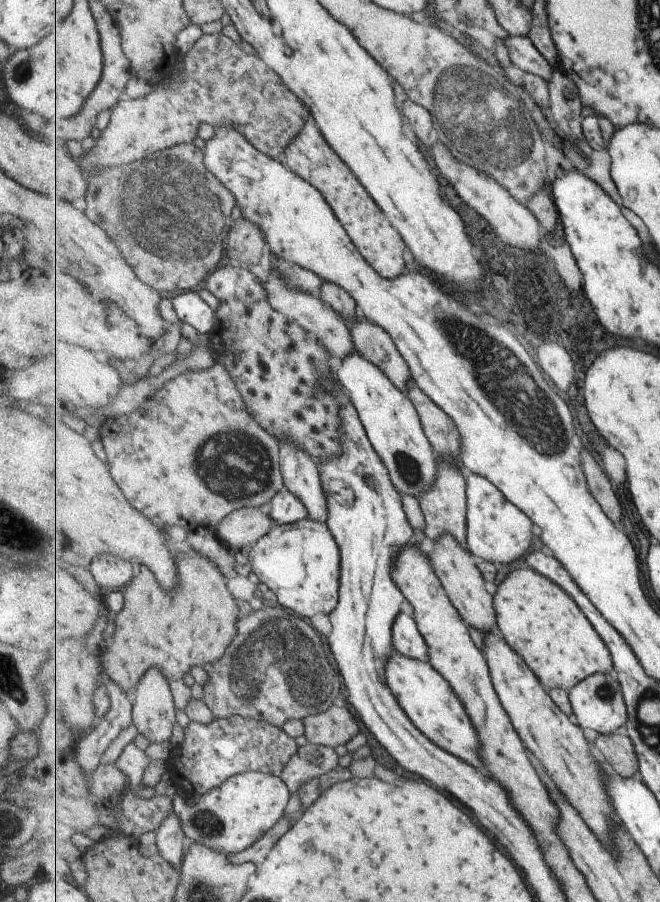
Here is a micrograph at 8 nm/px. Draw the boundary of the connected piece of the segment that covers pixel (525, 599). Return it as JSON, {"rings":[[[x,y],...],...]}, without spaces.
{"rings":[[[521,568],[509,573],[494,595],[494,608],[497,614],[496,624],[504,639],[535,672],[547,692],[551,689],[570,692],[588,677],[615,669],[609,648],[573,598],[552,579],[546,578],[534,569]]]}

